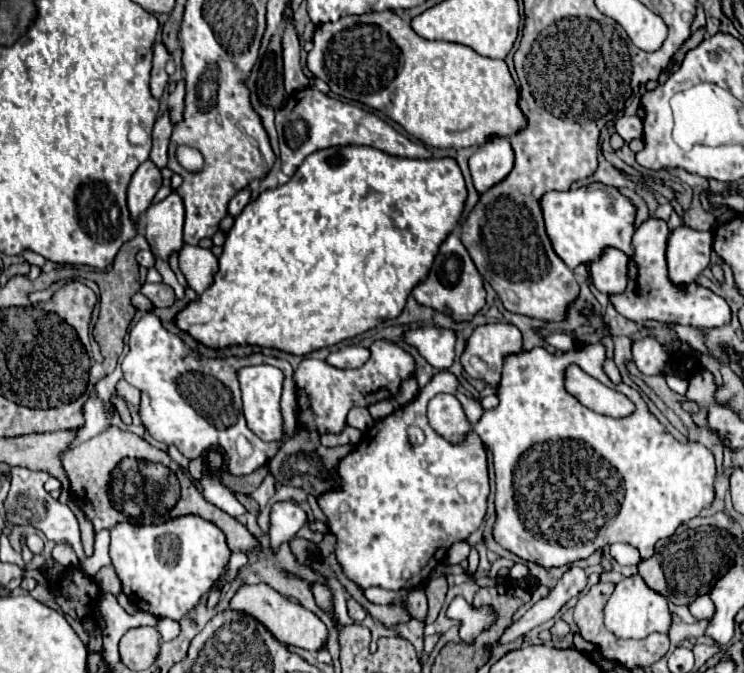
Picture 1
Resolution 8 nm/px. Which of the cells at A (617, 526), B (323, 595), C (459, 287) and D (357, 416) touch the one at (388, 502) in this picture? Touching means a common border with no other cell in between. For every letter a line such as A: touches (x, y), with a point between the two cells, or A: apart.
A: touches (466, 417)
B: apart
C: apart
D: touches (369, 428)

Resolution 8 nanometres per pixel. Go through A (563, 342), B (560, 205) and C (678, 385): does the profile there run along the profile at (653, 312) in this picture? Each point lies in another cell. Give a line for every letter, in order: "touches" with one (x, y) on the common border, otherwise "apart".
A: apart
B: touches (632, 244)
C: apart

